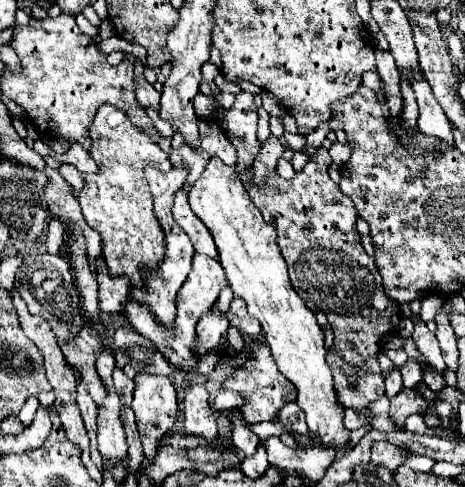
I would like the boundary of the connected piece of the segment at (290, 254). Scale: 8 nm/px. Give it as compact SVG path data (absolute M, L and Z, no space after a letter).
M319 147L303 171L291 181L279 179L275 173L263 187L251 187L249 171L241 175L241 181L255 207L259 207L263 219L277 229L277 243L289 267L289 277L295 291L299 291L301 299L311 311L323 311L327 315L335 335L331 349L347 365L355 367L355 385L341 369L333 369L339 403L343 403L343 407L361 409L385 395L383 377L363 371L363 363L369 355L377 355L381 351L381 343L389 333L399 331L403 315L399 303L385 295L379 269L365 253L361 237L355 229L355 205L337 187L337 183L329 179L329 165L329 151Z

